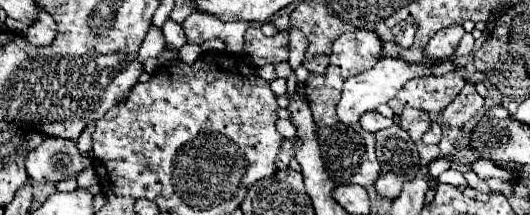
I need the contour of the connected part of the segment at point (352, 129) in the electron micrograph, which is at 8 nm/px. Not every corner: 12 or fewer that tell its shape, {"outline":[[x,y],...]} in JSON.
{"outline":[[355,125],[317,127],[335,185],[379,177],[375,135]]}

